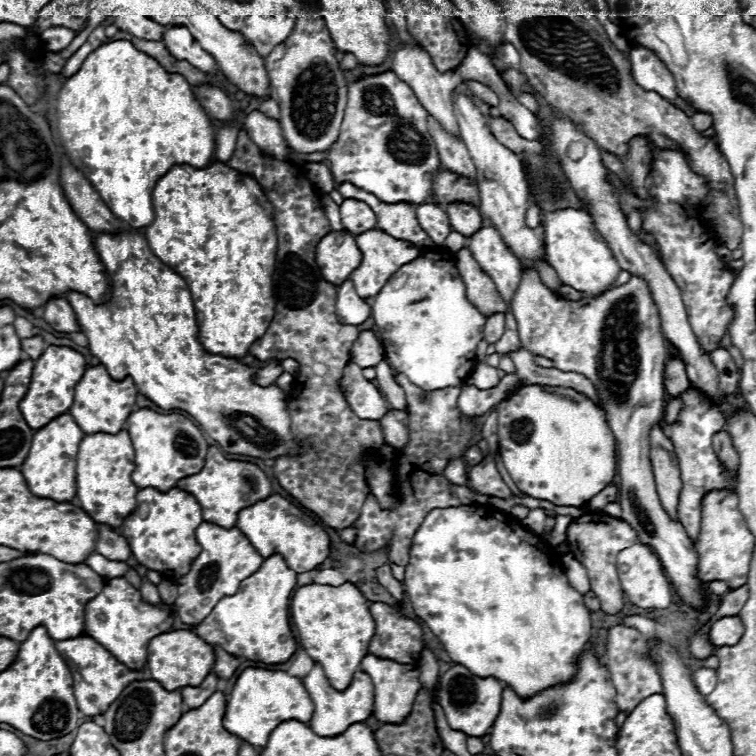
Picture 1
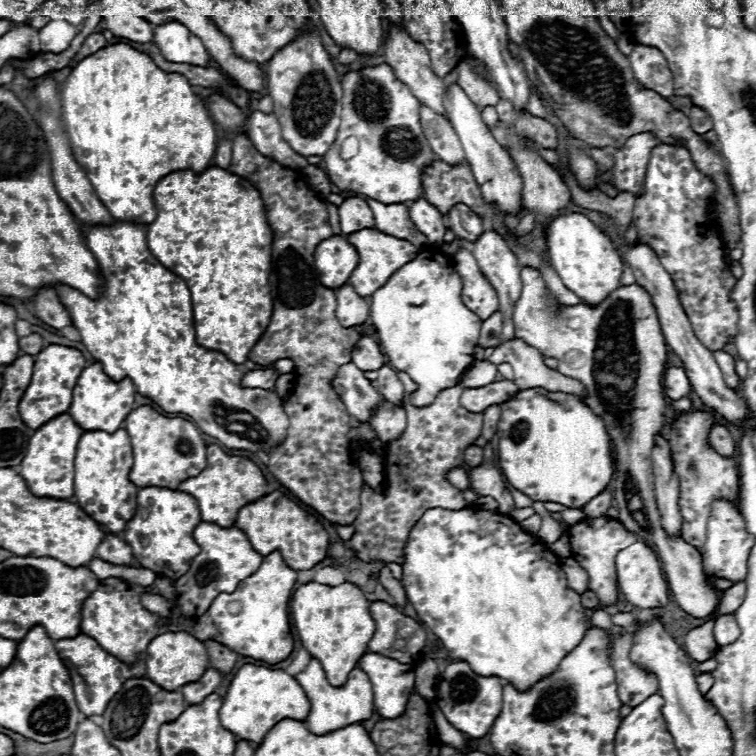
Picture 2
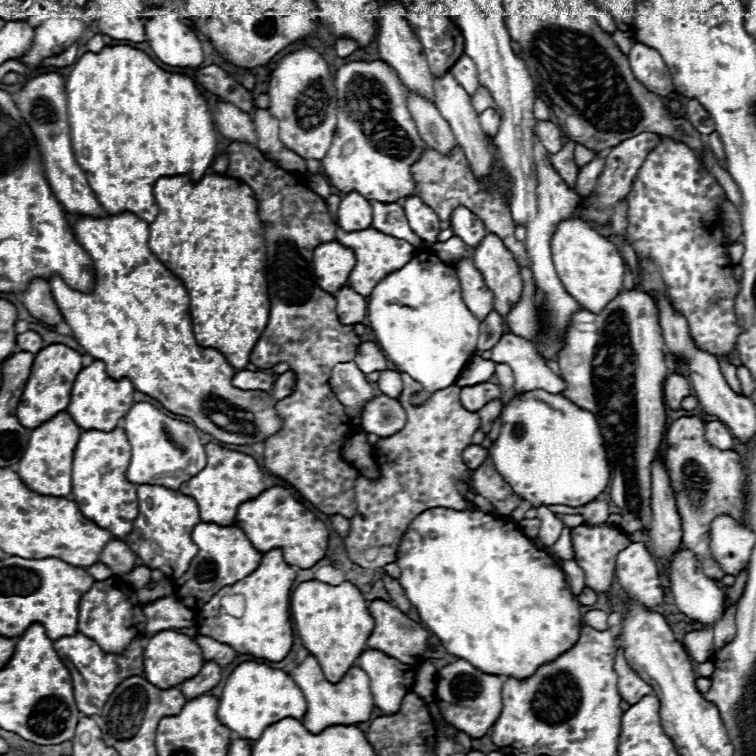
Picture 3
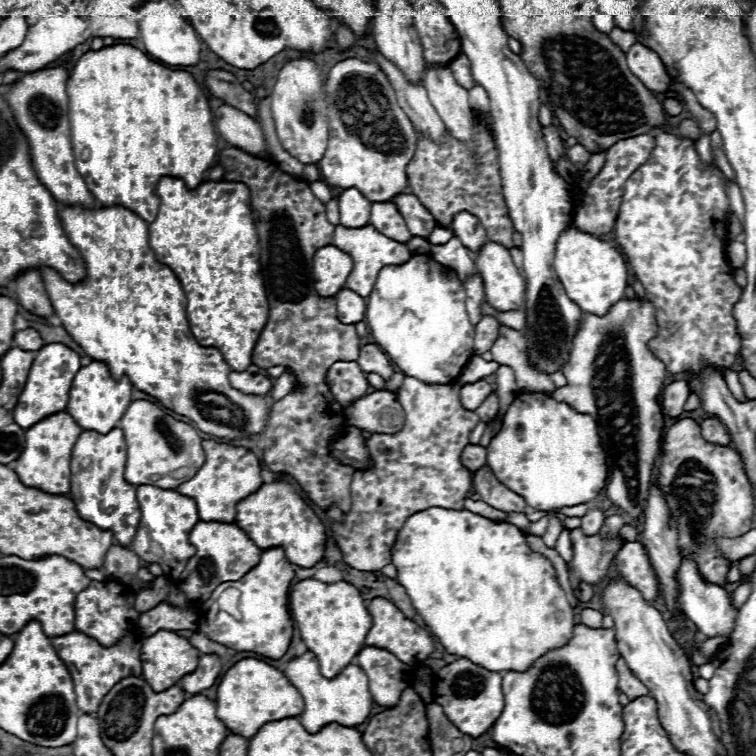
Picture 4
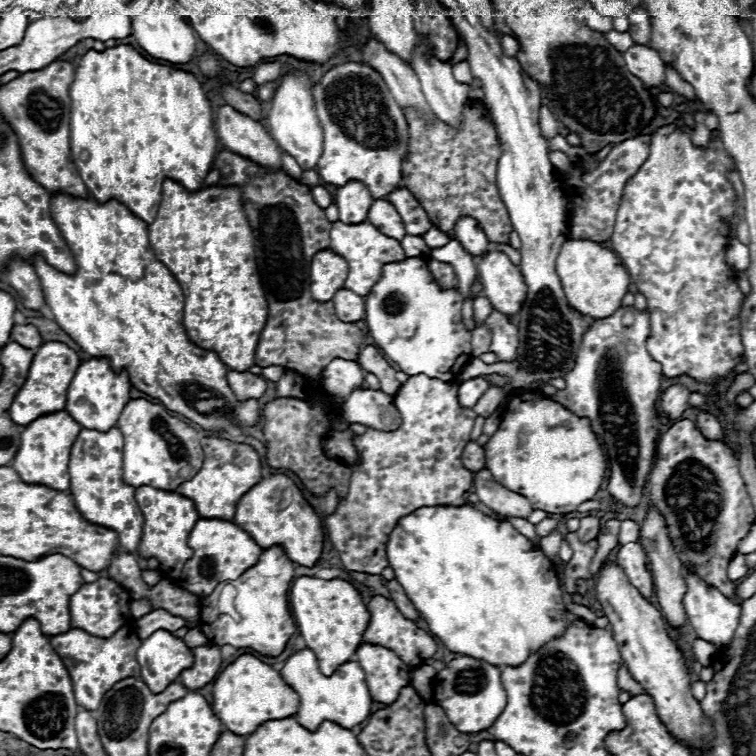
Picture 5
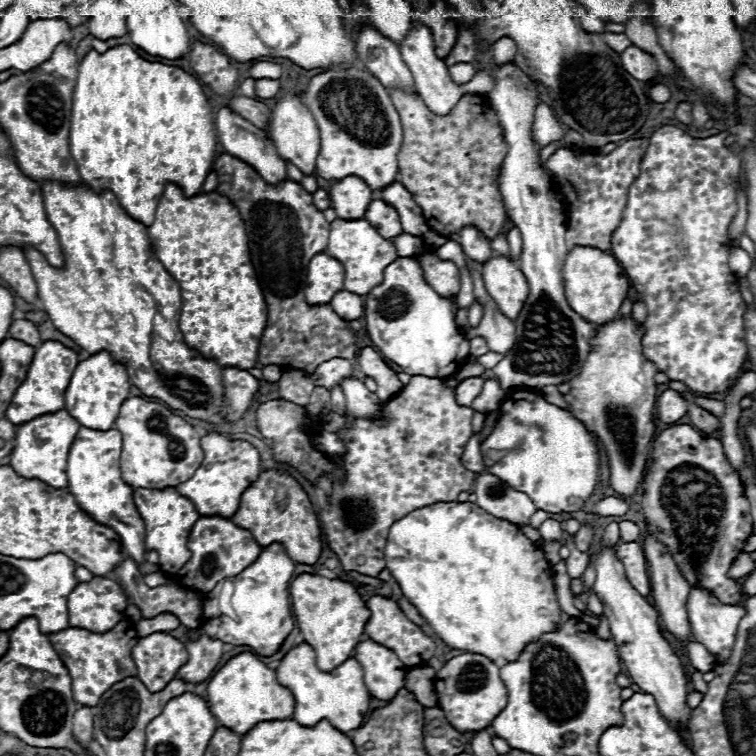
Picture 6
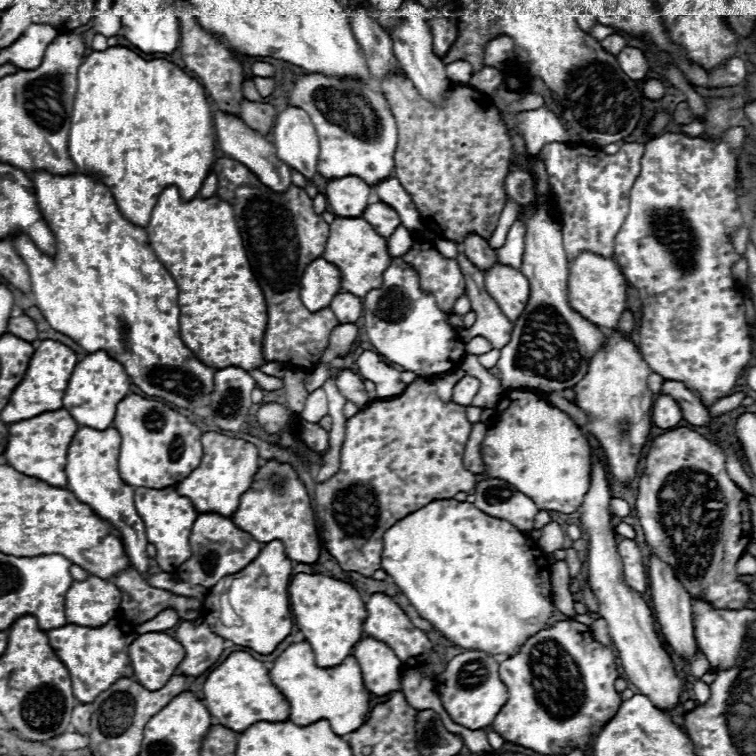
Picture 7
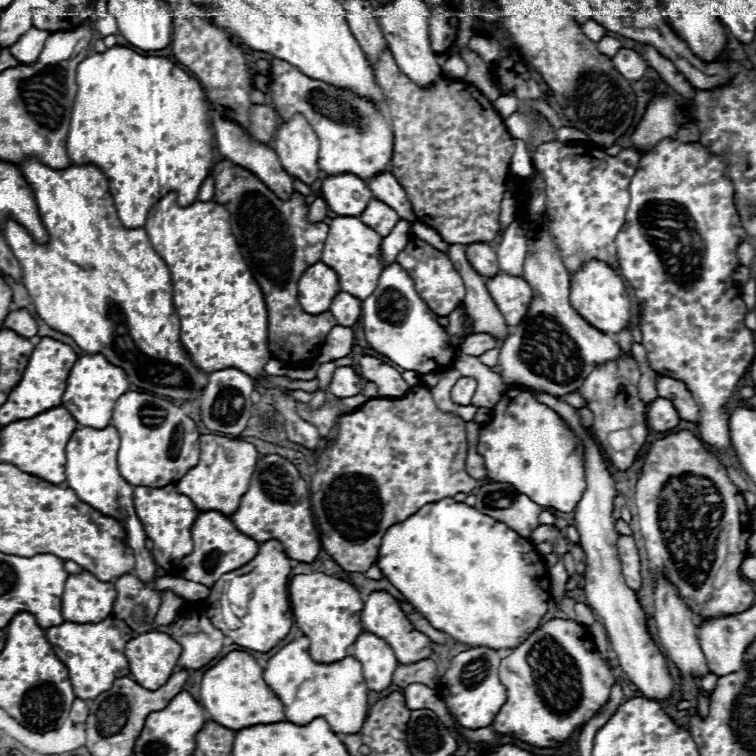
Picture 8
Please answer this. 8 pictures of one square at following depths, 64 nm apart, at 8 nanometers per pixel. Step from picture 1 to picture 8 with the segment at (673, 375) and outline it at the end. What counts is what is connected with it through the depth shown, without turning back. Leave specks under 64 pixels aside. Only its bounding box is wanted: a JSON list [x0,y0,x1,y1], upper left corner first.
[646,398,680,432]

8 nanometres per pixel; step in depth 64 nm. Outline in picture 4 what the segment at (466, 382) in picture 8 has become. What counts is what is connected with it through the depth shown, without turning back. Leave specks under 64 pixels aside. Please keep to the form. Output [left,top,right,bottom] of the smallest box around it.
[460,380,494,410]

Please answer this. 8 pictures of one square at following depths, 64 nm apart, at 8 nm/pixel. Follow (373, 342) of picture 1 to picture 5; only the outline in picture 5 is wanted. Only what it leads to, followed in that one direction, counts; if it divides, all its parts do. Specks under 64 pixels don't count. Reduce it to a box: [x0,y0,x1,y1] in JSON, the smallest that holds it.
[356,346,400,396]

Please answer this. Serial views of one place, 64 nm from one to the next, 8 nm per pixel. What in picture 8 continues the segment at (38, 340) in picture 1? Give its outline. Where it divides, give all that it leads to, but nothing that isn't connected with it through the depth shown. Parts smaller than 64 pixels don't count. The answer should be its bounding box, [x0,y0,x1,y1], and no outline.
[2,308,36,338]

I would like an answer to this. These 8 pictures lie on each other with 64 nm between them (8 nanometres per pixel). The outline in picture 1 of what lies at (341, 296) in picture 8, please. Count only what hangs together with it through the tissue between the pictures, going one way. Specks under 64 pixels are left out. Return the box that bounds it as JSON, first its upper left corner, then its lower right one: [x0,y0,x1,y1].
[336,280,370,324]

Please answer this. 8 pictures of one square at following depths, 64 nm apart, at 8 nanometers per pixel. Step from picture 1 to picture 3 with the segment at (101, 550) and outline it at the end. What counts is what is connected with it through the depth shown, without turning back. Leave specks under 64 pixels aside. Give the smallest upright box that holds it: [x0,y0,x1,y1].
[100,538,138,578]

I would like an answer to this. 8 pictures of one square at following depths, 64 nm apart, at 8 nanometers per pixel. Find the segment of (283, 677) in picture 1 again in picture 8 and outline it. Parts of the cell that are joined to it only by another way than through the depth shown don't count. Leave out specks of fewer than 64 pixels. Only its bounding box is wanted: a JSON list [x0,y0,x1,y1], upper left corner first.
[200,650,286,730]

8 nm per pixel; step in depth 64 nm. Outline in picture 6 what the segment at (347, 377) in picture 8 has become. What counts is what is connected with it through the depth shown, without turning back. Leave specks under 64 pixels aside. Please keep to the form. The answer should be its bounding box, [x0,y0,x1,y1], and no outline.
[340,378,384,418]

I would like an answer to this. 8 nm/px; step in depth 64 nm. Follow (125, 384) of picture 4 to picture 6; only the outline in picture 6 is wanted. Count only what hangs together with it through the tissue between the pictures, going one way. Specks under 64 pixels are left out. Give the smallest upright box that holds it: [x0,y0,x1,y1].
[64,352,130,430]

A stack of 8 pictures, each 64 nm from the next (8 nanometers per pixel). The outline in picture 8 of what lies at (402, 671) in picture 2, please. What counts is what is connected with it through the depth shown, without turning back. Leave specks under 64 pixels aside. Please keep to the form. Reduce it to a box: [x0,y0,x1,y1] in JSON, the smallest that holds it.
[352,630,398,690]

